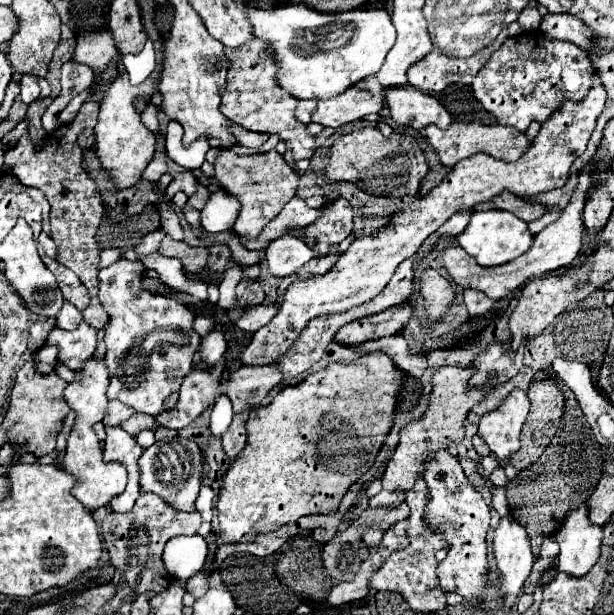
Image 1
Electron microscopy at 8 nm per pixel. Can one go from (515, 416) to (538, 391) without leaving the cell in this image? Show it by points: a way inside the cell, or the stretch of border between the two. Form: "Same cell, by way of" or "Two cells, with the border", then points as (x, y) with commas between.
Two cells, with the border (506, 461), (520, 448), (519, 436), (521, 428), (529, 415), (530, 408), (527, 390)

